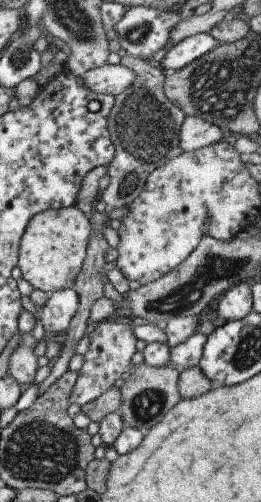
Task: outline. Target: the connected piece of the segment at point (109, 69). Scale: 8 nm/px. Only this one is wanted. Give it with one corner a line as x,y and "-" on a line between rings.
120,63
104,64
87,71
82,77
90,91
116,97
135,82
136,76
134,71

